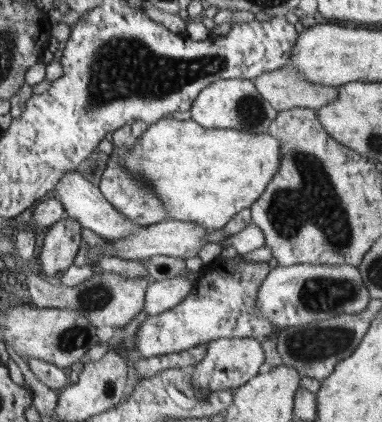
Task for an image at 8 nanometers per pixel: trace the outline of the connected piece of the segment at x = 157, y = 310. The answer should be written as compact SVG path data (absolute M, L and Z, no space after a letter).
M185 276L154 281L148 288L143 311L147 316L153 316L171 310L194 290L194 285L194 280Z

